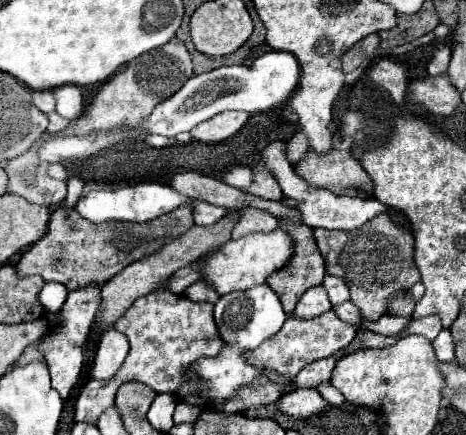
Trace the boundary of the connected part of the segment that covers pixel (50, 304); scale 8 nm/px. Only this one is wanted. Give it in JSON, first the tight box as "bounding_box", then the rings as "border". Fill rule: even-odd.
{"bounding_box":[38,283,68,313],"border":[[[46,283],[44,289],[40,291],[38,299],[40,299],[46,313],[58,313],[62,309],[62,303],[66,301],[66,295],[68,295],[66,285],[62,285],[62,283]]]}

